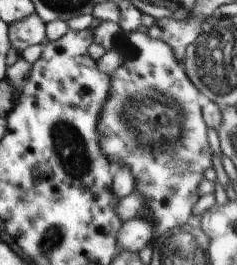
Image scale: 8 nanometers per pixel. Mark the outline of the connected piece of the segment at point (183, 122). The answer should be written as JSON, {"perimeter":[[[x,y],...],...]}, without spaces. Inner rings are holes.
{"perimeter":[[[102,21],[101,25],[96,27],[93,31],[94,42],[105,48],[105,51],[115,49],[123,55],[123,64],[118,67],[110,75],[110,90],[107,101],[102,105],[102,110],[99,114],[99,121],[97,129],[99,133],[99,145],[103,155],[110,161],[114,168],[127,167],[131,171],[131,175],[135,177],[135,188],[134,191],[138,191],[144,199],[144,206],[139,210],[138,217],[146,218],[150,222],[154,223],[154,239],[151,241],[151,245],[155,243],[158,237],[161,237],[164,233],[167,233],[170,229],[182,226],[183,224],[190,223],[192,215],[194,213],[194,207],[200,196],[197,194],[197,187],[199,183],[203,181],[203,173],[212,166],[212,151],[209,147],[209,139],[207,138],[207,126],[202,116],[202,105],[203,98],[200,91],[191,83],[189,77],[184,70],[184,64],[181,63],[173,53],[173,50],[165,42],[161,42],[158,39],[152,38],[147,33],[139,32],[126,32],[121,29],[121,26],[115,22]]]}

